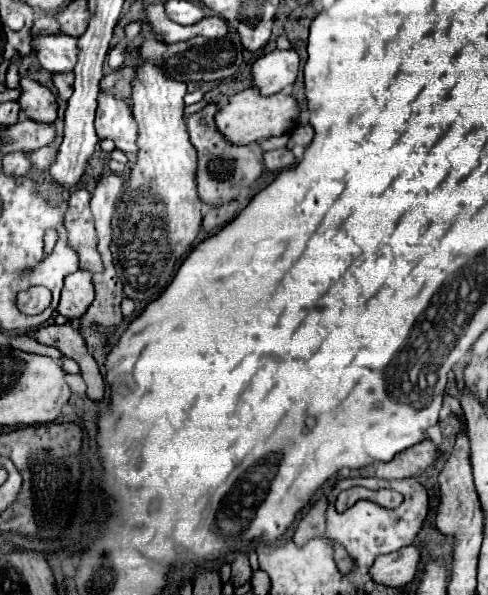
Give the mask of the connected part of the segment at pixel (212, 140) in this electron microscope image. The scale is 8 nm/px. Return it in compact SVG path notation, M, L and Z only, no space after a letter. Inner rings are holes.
M208 104L204 110L186 118L190 142L198 150L196 188L198 188L198 196L200 196L202 204L206 204L208 208L218 208L222 204L234 202L244 188L248 188L256 178L260 178L260 174L264 170L264 160L262 160L264 152L258 142L248 144L248 146L238 146L238 144L232 144L226 138L222 138L222 134L218 134L218 128L214 122L214 114L218 110L220 110L218 104ZM200 118L206 118L208 126L202 126Z

